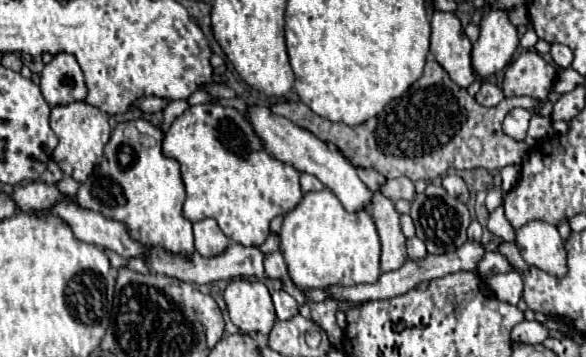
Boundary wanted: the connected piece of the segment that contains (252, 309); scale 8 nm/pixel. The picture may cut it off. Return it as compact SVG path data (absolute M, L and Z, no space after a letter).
M233 280L225 288L225 304L235 326L245 334L269 334L275 322L273 302L267 286L259 280Z

